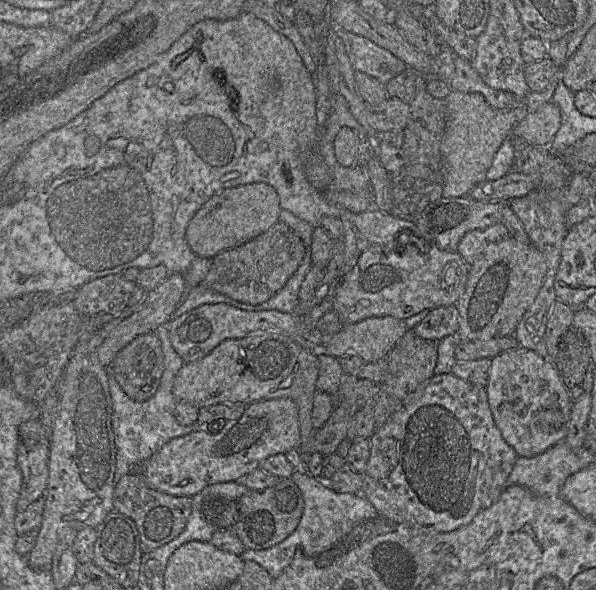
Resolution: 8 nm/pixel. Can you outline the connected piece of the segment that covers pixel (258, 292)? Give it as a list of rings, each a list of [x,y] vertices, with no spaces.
[[[278,221],[249,242],[219,253],[200,285],[241,303],[259,305],[277,292],[297,271],[305,255],[300,237],[287,224]]]

